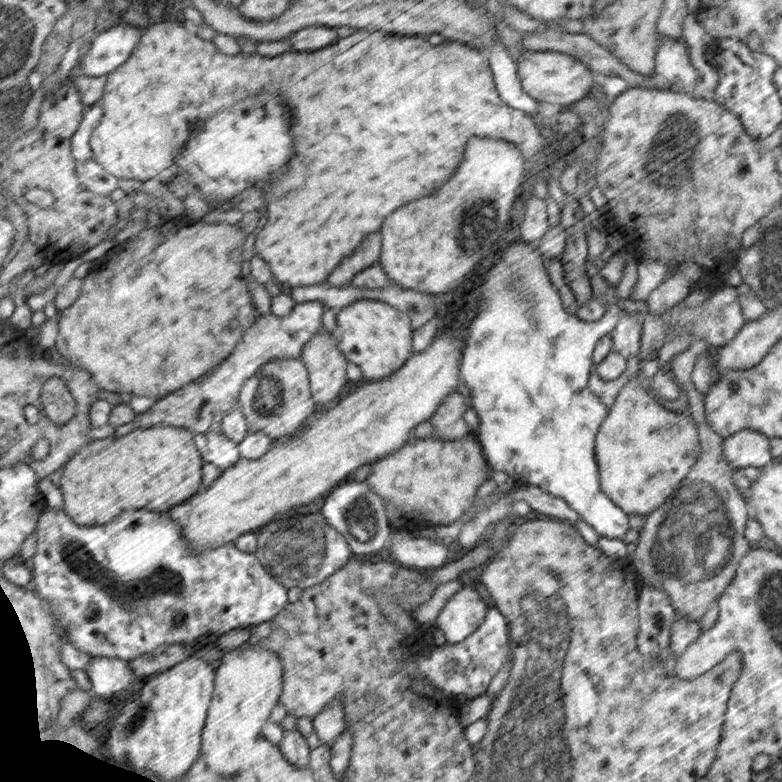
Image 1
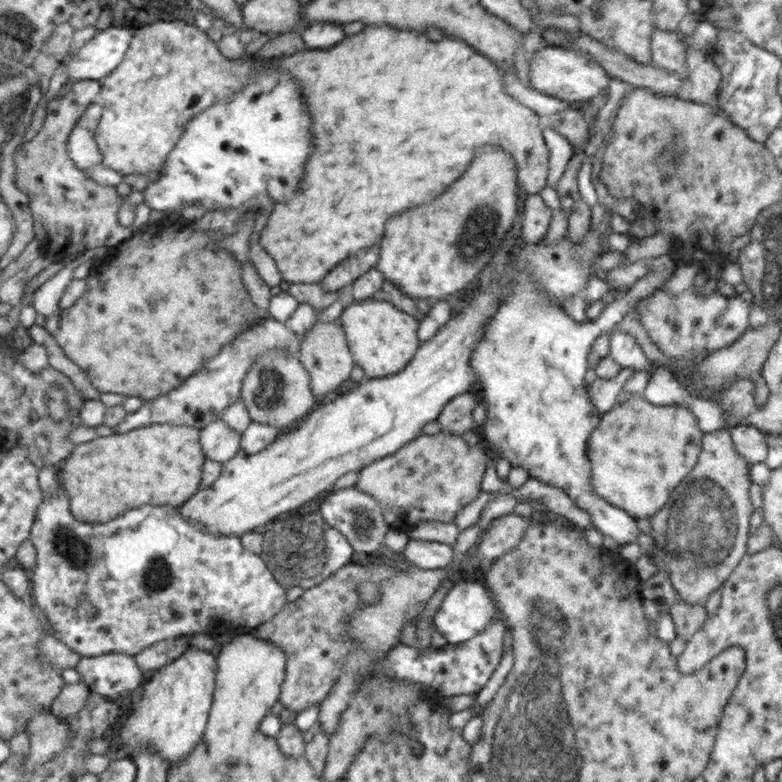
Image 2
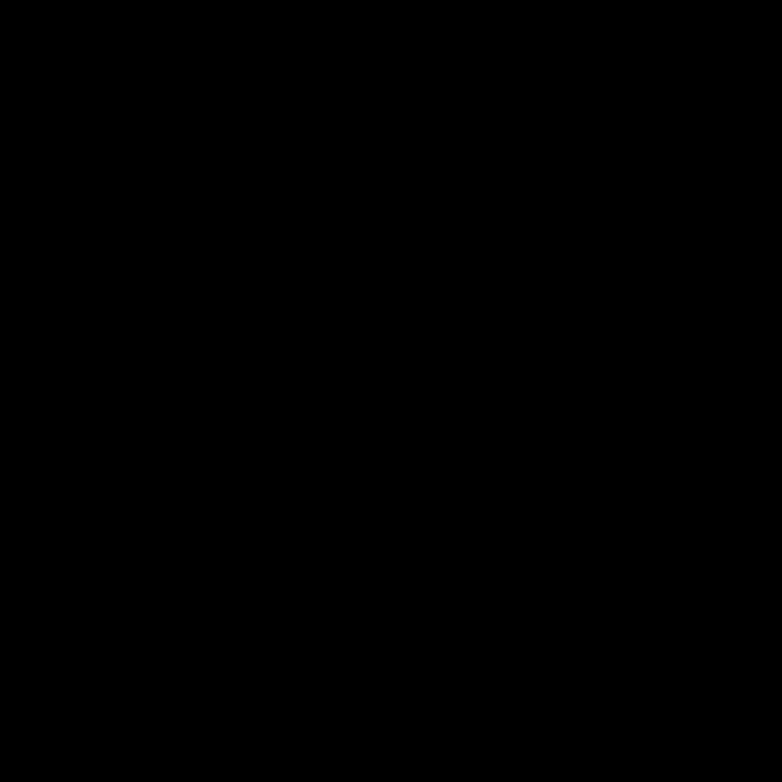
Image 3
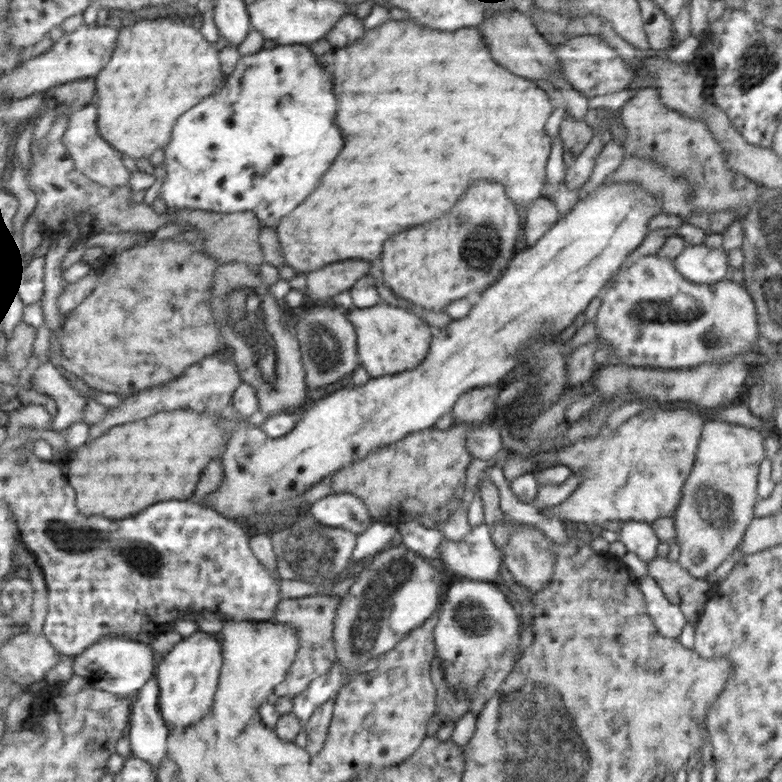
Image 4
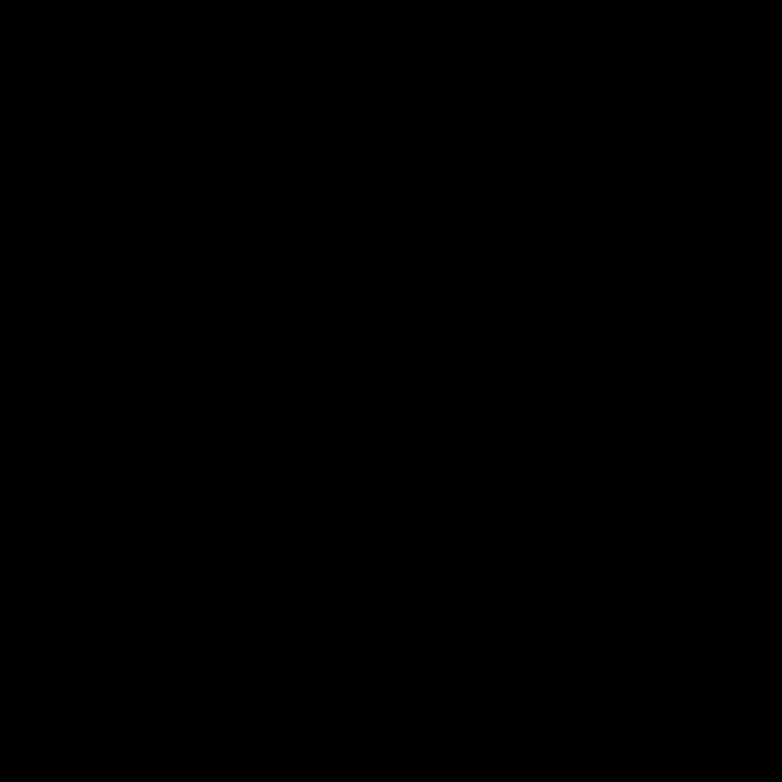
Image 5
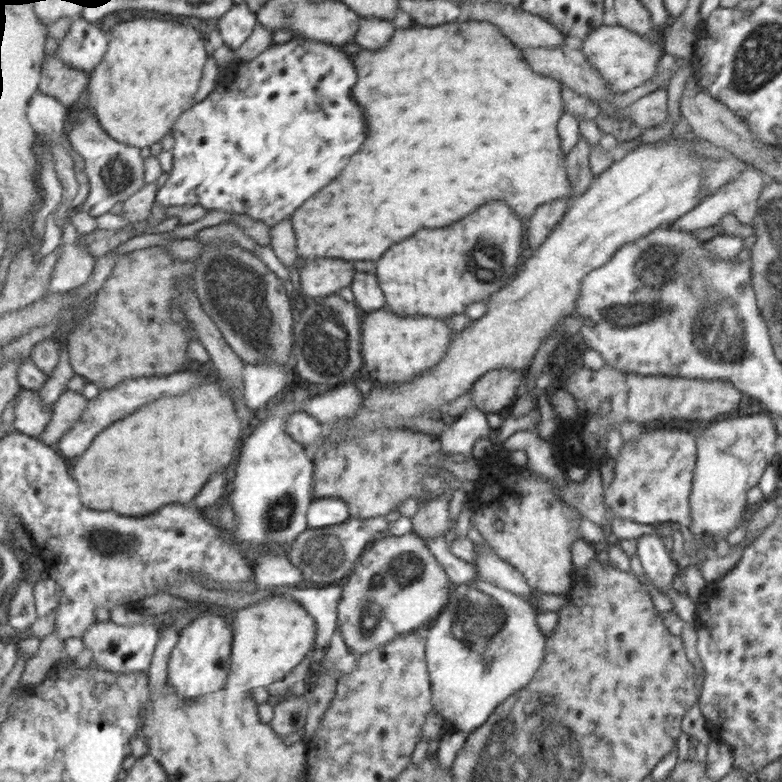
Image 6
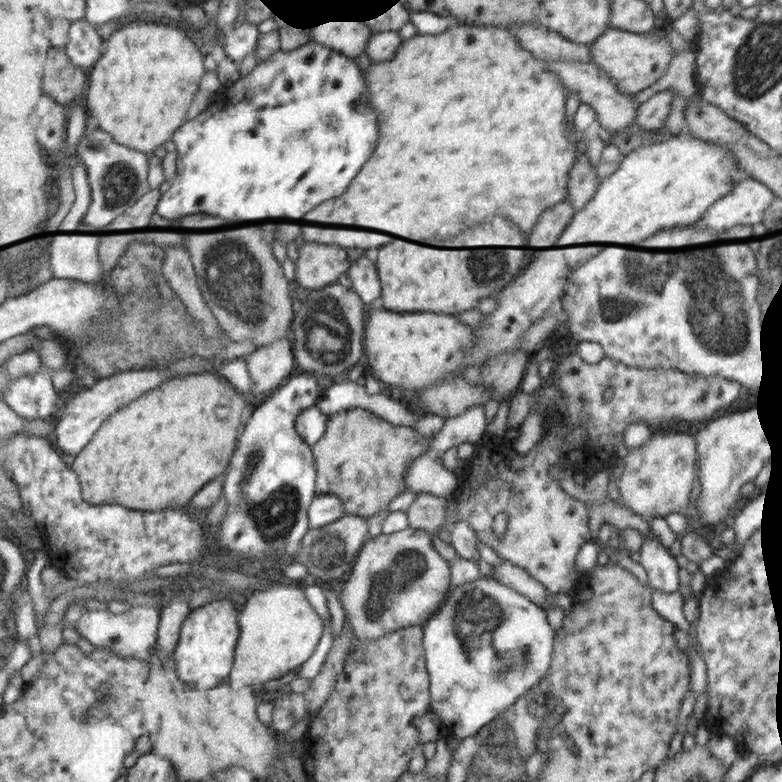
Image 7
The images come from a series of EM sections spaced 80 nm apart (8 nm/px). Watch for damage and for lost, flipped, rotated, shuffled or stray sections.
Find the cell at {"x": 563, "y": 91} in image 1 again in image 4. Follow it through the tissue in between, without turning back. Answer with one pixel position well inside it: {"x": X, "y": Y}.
{"x": 592, "y": 68}

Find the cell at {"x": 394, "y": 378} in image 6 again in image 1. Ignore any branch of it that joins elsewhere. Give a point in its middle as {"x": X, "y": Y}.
{"x": 377, "y": 336}

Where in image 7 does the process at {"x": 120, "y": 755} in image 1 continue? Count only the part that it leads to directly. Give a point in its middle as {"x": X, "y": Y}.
{"x": 207, "y": 649}

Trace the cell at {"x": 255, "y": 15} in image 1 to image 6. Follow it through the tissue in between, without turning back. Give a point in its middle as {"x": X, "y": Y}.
{"x": 332, "y": 22}

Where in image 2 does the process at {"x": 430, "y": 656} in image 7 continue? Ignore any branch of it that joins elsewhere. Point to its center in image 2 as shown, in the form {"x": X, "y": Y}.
{"x": 469, "y": 610}

